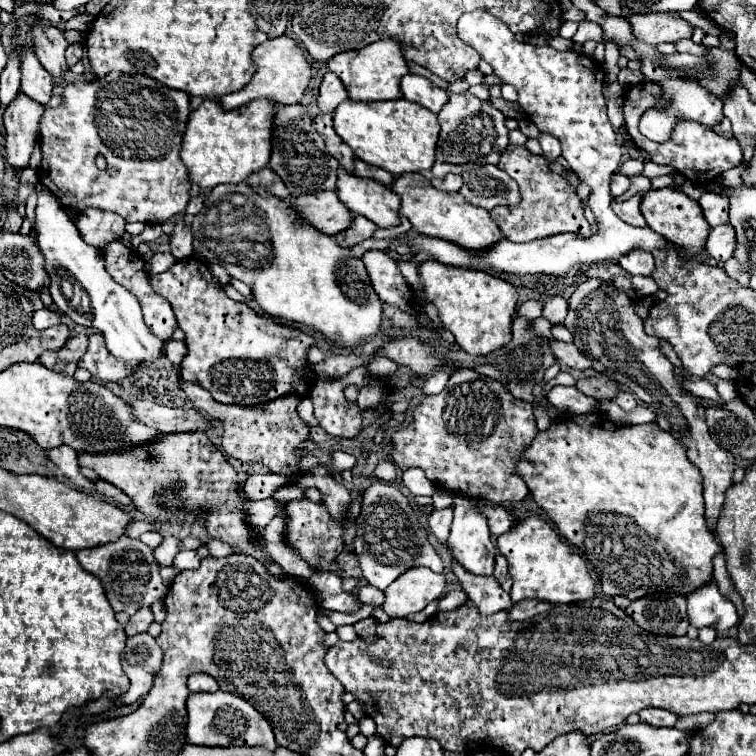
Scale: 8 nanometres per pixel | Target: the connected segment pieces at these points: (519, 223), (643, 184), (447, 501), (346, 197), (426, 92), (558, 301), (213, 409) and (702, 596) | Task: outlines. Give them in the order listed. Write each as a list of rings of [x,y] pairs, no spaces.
[[[509,144],[501,154],[497,168],[507,172],[519,184],[519,194],[521,194],[521,202],[517,206],[495,206],[491,210],[491,218],[495,218],[507,240],[531,242],[561,232],[579,232],[579,236],[585,238],[591,236],[589,222],[583,216],[583,208],[577,192],[569,182],[565,182],[563,176],[553,174],[549,170],[549,162],[543,156],[531,154],[527,146]]]
[[[641,174],[641,176],[633,176],[633,178],[631,178],[631,188],[629,188],[623,195],[614,198],[614,201],[622,202],[631,198],[633,194],[637,194],[637,192],[645,192],[645,190],[649,190],[649,182],[651,182],[651,180],[649,180],[647,176],[643,176],[643,174]]]
[[[438,489],[432,496],[433,506],[436,510],[442,510],[453,503],[451,493]]]
[[[339,168],[337,194],[341,202],[355,214],[377,224],[377,228],[393,228],[399,224],[399,196],[385,184],[349,174]]]
[[[407,74],[401,80],[401,90],[409,102],[421,104],[433,114],[439,114],[439,110],[449,102],[449,94],[445,90],[437,88],[431,80],[417,74]]]
[[[533,290],[533,298],[535,300],[543,300],[545,308],[543,308],[543,316],[551,322],[551,324],[561,324],[567,316],[567,300],[563,300],[561,296],[551,296],[551,294],[543,294],[539,290]]]
[[[181,382],[181,390],[187,394],[187,398],[193,402],[193,406],[219,420],[225,428],[223,434],[223,450],[241,460],[241,462],[263,462],[271,472],[287,476],[287,478],[299,478],[301,470],[299,470],[299,460],[303,458],[303,452],[297,450],[309,436],[309,426],[297,416],[295,408],[301,402],[301,398],[295,398],[295,394],[291,396],[283,396],[277,398],[273,402],[267,402],[263,406],[255,406],[255,408],[245,408],[245,406],[237,406],[237,404],[219,404],[211,398],[211,394],[201,388],[199,384],[189,384],[189,382]]]
[[[715,582],[693,592],[687,598],[687,604],[689,604],[689,622],[695,628],[711,626],[723,632],[739,622],[735,606],[719,594],[719,588]]]

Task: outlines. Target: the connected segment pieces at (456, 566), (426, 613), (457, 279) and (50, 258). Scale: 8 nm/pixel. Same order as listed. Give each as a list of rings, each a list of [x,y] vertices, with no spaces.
[[[455,560],[451,564],[451,570],[457,576],[465,594],[469,596],[469,600],[475,602],[475,606],[479,608],[481,614],[495,614],[499,610],[509,610],[513,606],[509,600],[509,594],[501,588],[497,578],[471,574]]]
[[[431,602],[423,612],[417,612],[415,614],[409,614],[405,617],[407,620],[411,622],[425,622],[425,620],[429,620],[433,614],[437,612],[437,602]]]
[[[437,260],[419,264],[419,274],[429,300],[439,310],[443,326],[453,332],[457,344],[465,352],[475,356],[487,356],[489,352],[499,350],[511,342],[511,322],[517,304],[517,290],[513,284],[479,270],[447,264],[443,266]]]
[[[45,190],[45,196],[39,196],[33,232],[37,234],[37,242],[45,256],[45,270],[51,278],[49,292],[59,312],[69,316],[75,324],[99,330],[107,350],[117,360],[139,360],[141,364],[151,366],[165,352],[165,342],[145,326],[137,298],[123,286],[111,282],[111,276],[103,266],[103,250],[83,242],[77,226],[65,216],[63,206],[49,190]]]

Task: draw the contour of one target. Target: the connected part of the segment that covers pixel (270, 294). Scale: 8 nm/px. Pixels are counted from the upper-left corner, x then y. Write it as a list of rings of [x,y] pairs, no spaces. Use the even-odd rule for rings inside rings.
[[[247,182],[215,186],[205,196],[203,210],[193,220],[193,236],[193,248],[207,258],[209,264],[223,266],[233,278],[251,286],[253,300],[265,314],[321,330],[329,340],[339,340],[347,348],[363,344],[369,336],[379,332],[381,300],[369,282],[363,260],[353,258],[351,250],[339,246],[333,236],[299,220],[295,208],[277,200],[271,192],[261,196]]]

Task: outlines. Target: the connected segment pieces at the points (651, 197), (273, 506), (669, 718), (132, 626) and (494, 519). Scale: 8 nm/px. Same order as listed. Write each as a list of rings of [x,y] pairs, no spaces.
[[[661,188],[661,190],[649,190],[643,196],[643,216],[649,224],[649,228],[663,238],[667,238],[671,244],[683,248],[689,252],[689,256],[699,256],[705,250],[705,242],[709,236],[709,224],[701,212],[701,206],[697,200],[685,196],[679,190],[673,188]]]
[[[273,498],[259,500],[259,502],[251,502],[251,500],[243,502],[243,510],[247,512],[247,520],[259,528],[265,528],[275,518],[279,508],[281,508],[279,502],[275,502]]]
[[[643,708],[639,712],[639,718],[651,726],[675,726],[677,714],[663,708]]]
[[[143,606],[143,610],[139,610],[135,616],[129,618],[129,622],[123,626],[125,634],[127,636],[135,636],[135,634],[141,634],[149,628],[149,624],[153,622],[153,614],[151,614],[151,608]]]
[[[481,504],[481,510],[483,514],[487,516],[489,520],[489,528],[491,528],[491,534],[497,538],[501,534],[505,534],[507,530],[513,528],[513,522],[517,520],[515,516],[511,516],[511,512],[503,506],[497,506],[497,504]]]

